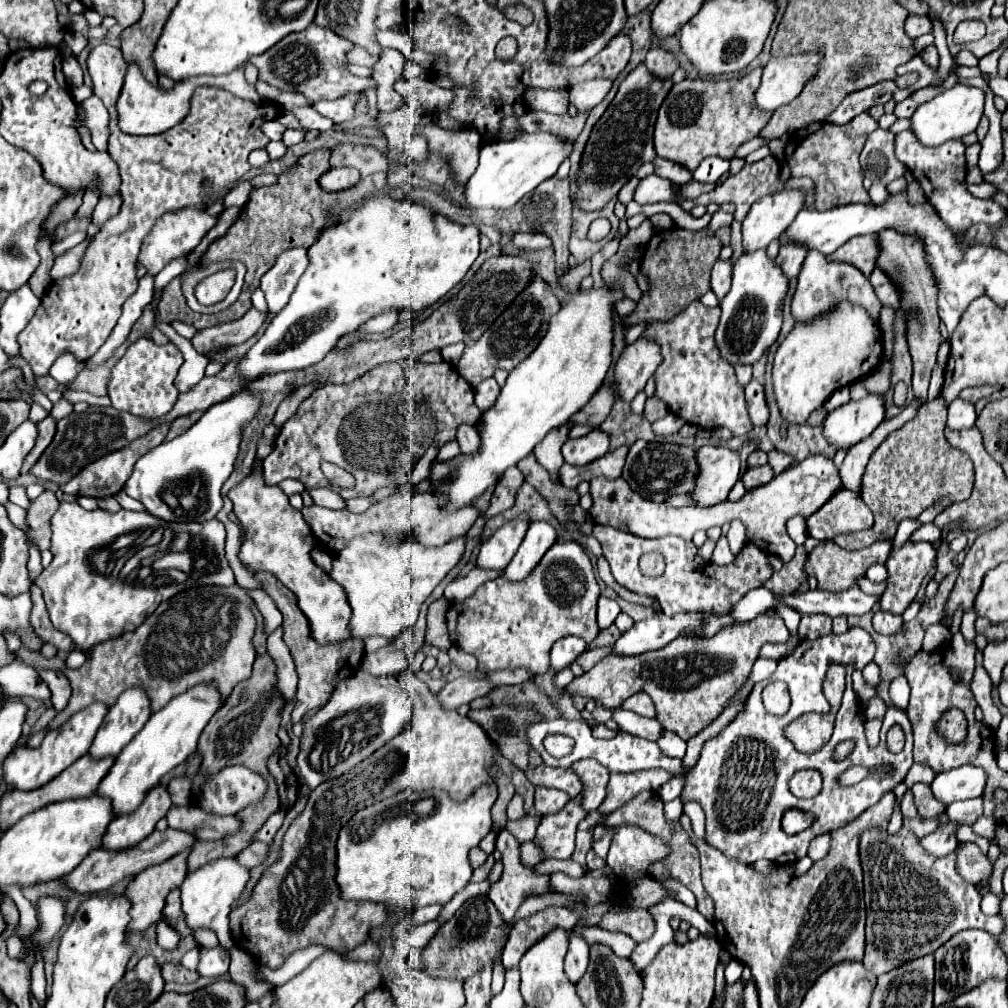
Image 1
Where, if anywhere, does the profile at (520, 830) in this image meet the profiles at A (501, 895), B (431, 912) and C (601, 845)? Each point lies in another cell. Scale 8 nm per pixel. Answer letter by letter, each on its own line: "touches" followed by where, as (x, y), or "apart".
A: touches (513, 835)
B: apart
C: apart

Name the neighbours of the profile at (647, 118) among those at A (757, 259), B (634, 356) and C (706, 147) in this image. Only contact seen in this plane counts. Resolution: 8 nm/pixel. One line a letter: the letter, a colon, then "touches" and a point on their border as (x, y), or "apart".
A: apart
B: apart
C: touches (656, 119)

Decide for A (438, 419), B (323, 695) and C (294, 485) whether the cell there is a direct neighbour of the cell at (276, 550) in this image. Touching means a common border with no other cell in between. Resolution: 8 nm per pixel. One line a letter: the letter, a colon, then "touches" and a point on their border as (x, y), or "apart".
A: touches (264, 476)
B: touches (301, 610)
C: touches (283, 491)

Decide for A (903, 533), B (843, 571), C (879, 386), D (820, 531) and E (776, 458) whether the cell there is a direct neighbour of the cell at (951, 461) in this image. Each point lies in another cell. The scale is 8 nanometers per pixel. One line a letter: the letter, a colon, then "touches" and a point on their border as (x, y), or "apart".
A: touches (899, 524)
B: touches (861, 548)
C: apart
D: touches (859, 530)
E: apart

